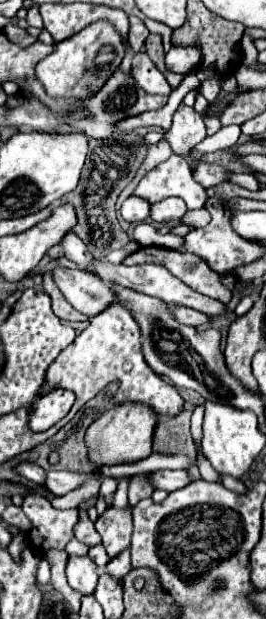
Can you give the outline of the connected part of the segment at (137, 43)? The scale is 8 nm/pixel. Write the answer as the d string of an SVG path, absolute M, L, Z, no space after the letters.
M130 16L130 34L128 34L128 38L130 38L130 46L132 46L134 52L138 52L142 48L142 42L144 42L146 36L148 36L148 28L144 26L144 22L136 16Z

